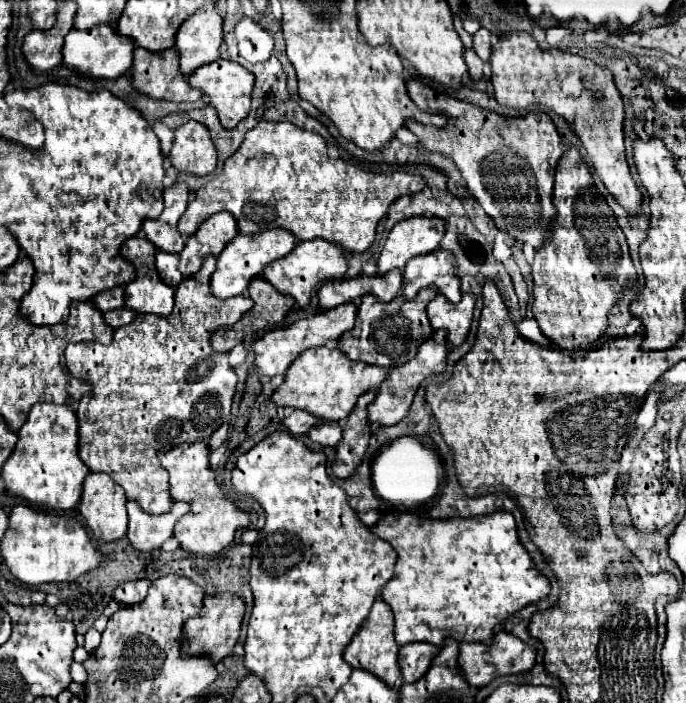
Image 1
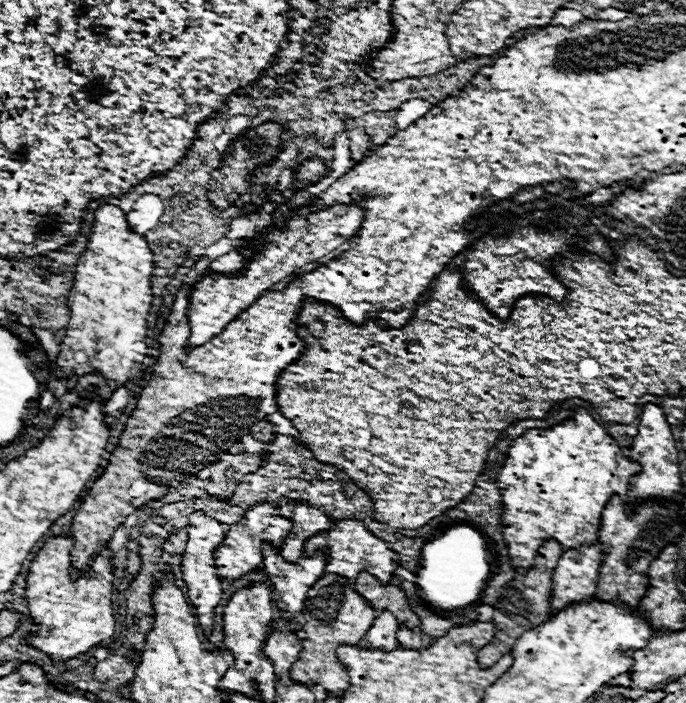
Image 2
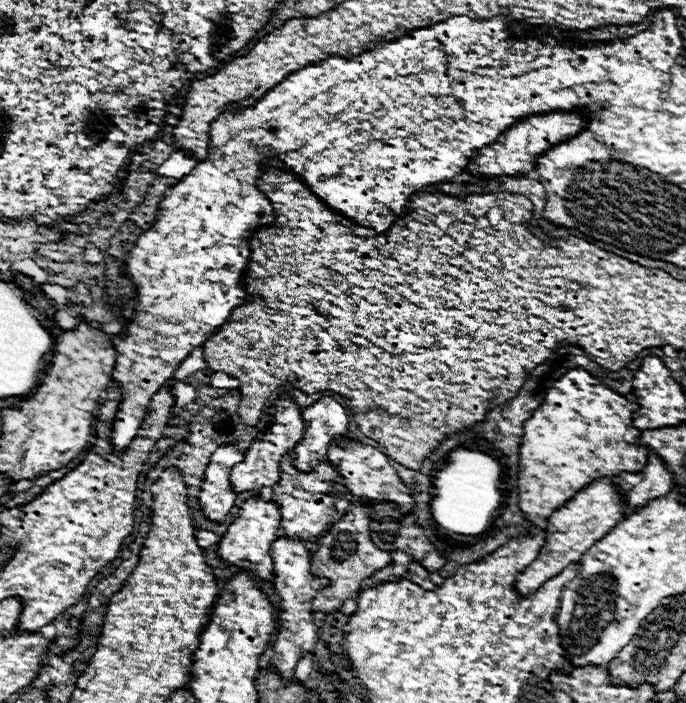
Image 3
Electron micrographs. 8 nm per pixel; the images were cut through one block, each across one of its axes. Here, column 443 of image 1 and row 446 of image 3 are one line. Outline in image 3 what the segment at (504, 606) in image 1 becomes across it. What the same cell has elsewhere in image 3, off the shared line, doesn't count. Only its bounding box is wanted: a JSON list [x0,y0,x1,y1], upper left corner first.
[518,368,648,520]

